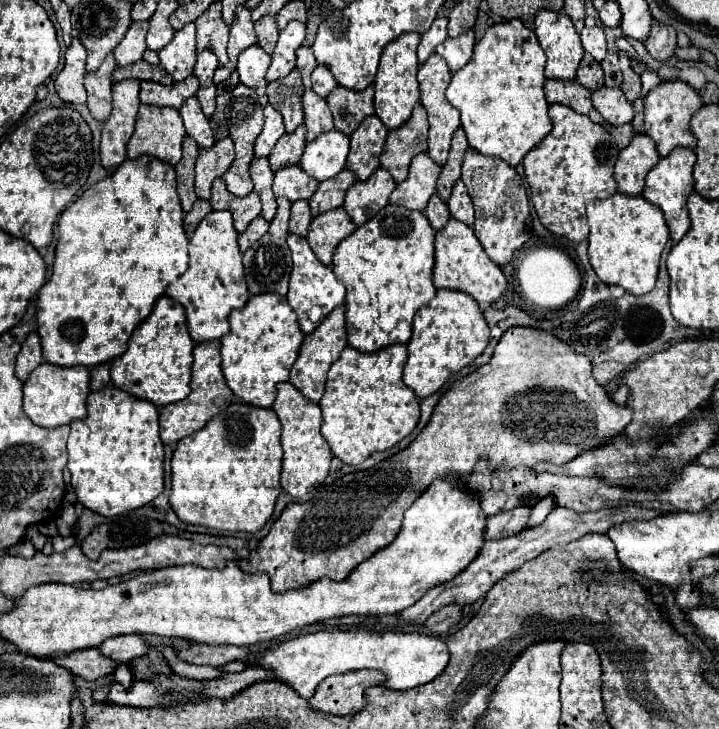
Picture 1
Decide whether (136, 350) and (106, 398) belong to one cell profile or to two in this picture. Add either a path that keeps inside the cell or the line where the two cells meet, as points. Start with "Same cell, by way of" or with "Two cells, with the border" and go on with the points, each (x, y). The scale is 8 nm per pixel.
Two cells, with the border (112, 384), (126, 391), (129, 395), (133, 395), (133, 397), (150, 401), (153, 405), (159, 407)

